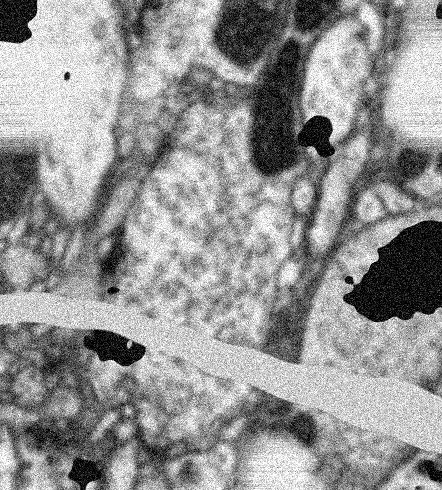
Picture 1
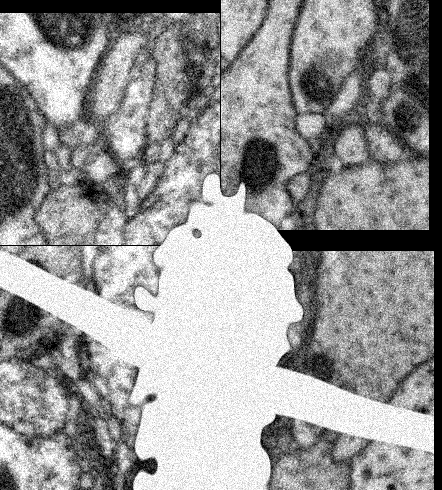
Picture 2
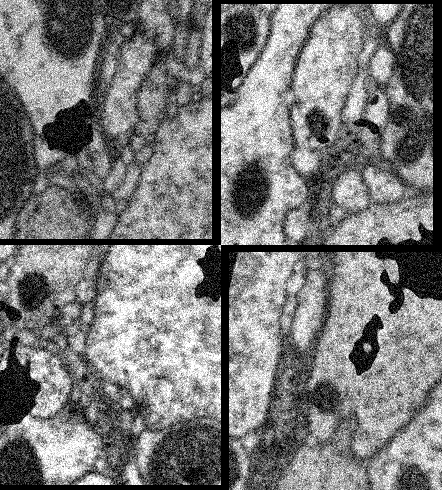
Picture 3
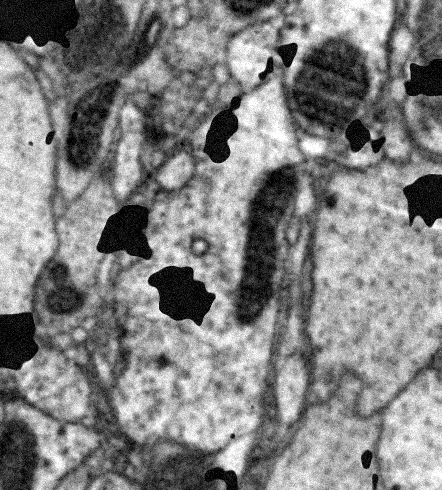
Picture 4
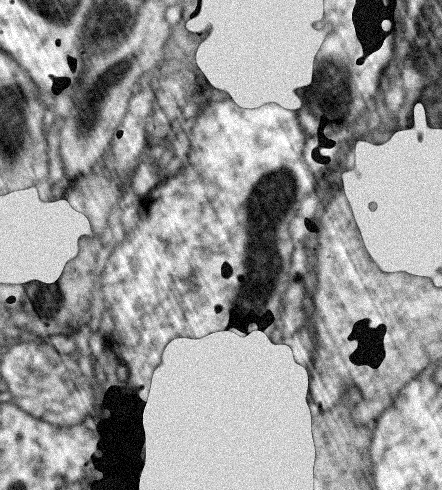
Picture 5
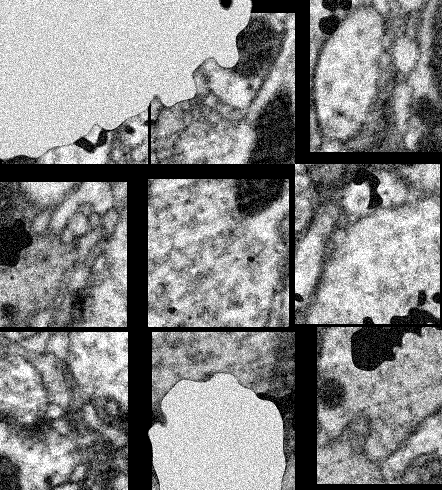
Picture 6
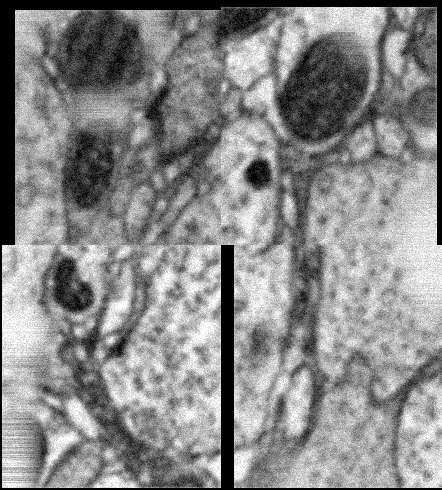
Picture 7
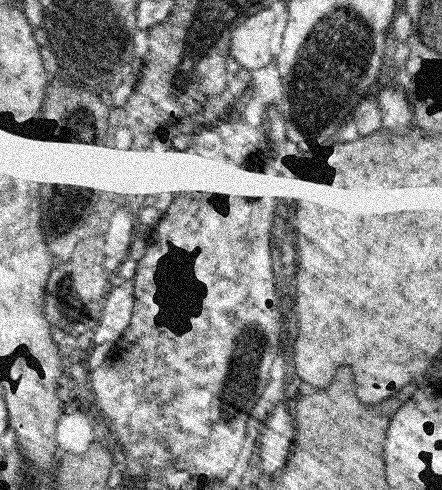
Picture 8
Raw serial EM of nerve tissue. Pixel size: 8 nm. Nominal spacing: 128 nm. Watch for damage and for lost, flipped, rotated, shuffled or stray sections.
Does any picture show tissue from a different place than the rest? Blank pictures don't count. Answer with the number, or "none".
none

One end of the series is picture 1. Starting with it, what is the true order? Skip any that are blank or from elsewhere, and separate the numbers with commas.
1, 6, 3, 2, 5, 4, 7, 8

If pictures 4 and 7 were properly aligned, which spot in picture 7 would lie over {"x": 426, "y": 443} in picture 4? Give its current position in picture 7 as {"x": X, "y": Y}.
{"x": 439, "y": 440}

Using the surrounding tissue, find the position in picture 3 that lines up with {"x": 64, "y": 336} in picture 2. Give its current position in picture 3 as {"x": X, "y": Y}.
{"x": 82, "y": 314}

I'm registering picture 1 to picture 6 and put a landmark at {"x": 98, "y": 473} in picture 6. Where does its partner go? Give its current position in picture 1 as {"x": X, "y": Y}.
{"x": 114, "y": 489}

